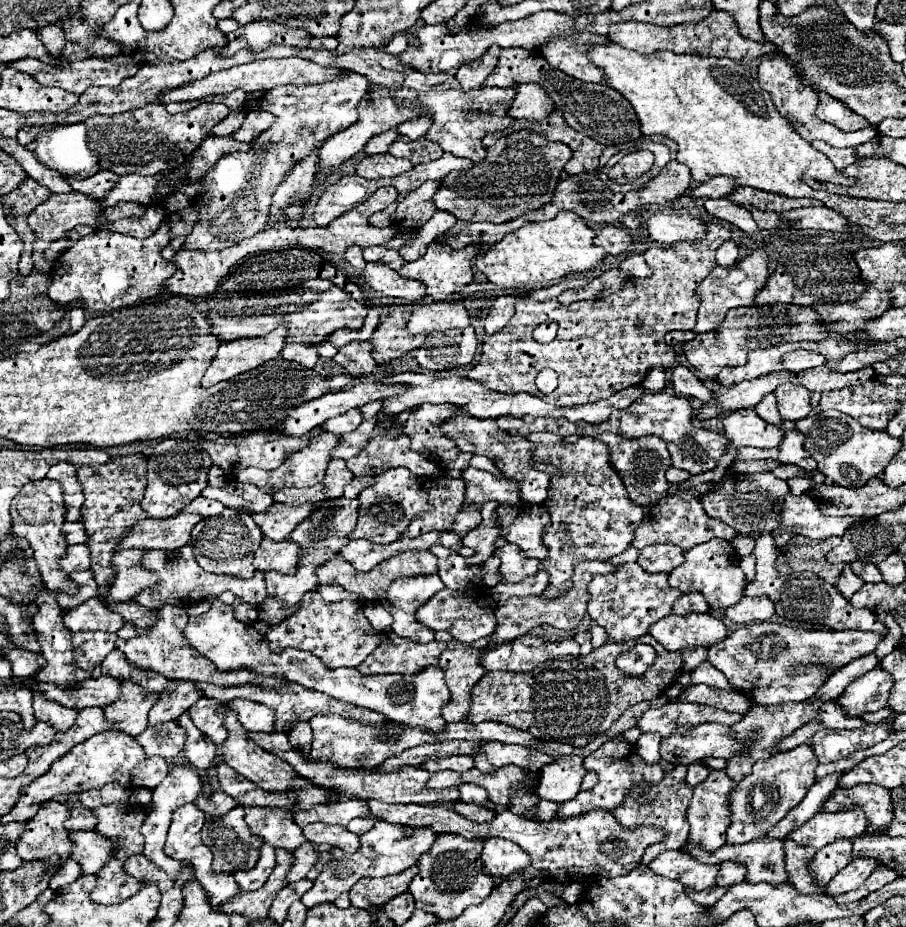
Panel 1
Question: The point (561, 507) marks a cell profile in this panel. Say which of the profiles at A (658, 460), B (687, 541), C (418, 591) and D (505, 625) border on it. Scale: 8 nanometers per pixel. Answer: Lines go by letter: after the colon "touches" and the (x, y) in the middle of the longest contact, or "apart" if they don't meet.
A: touches (618, 474)
B: touches (637, 527)
C: apart
D: touches (571, 578)

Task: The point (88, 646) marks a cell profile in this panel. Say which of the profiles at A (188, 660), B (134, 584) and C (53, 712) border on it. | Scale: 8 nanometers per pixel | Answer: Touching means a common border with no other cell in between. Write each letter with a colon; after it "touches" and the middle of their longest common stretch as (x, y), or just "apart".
A: touches (116, 640)
B: apart
C: apart

